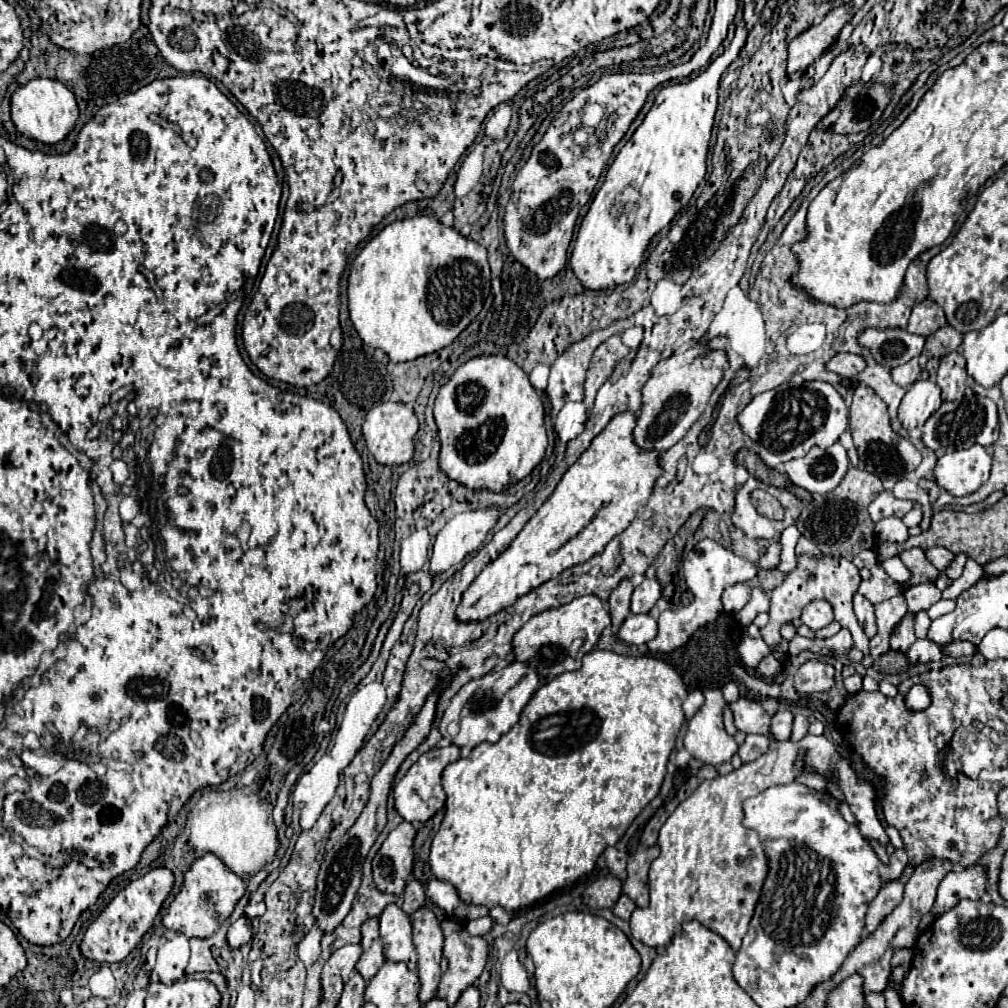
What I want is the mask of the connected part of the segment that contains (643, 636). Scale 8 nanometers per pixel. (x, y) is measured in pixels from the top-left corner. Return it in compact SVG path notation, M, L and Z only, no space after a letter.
M631 613L617 631L617 639L627 645L643 645L649 643L657 635L657 621L649 613L635 615Z

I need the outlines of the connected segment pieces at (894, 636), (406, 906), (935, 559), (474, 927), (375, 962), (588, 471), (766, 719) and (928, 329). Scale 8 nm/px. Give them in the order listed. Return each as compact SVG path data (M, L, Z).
M905 613L903 619L895 625L895 629L889 633L889 643L891 643L891 649L895 651L901 651L901 653L907 653L907 649L917 641L915 637L915 621L913 621L913 613Z
M409 881L407 883L407 887L405 887L405 891L403 891L403 905L401 905L401 909L407 913L407 915L411 915L415 909L419 909L421 905L425 903L425 889L421 887L421 883L419 881Z
M931 547L931 549L925 551L925 555L927 555L927 559L929 559L939 571L943 571L943 569L949 565L949 561L955 557L951 551L947 551L947 549L943 549L943 547Z
M487 915L487 917L479 917L479 919L475 919L475 921L469 921L469 923L467 923L467 931L469 931L471 935L485 935L485 933L489 933L491 925L493 925L493 921L491 921L491 917Z
M367 919L367 923L363 923L363 931L361 931L361 947L363 947L363 955L357 961L357 971L369 981L379 967L385 963L383 957L383 945L379 939L379 921L377 919Z
M621 413L615 415L609 421L609 425L591 441L589 449L567 469L567 473L555 487L553 495L527 521L527 525L521 529L515 541L495 561L491 561L467 587L467 591L459 601L459 607L455 609L455 615L461 623L477 623L479 619L489 619L491 615L497 615L499 611L511 607L515 599L527 595L527 591L533 591L545 581L555 579L559 573L563 573L573 565L589 561L593 555L601 553L615 535L619 535L629 527L629 523L635 519L637 509L649 501L653 483L661 475L659 453L641 451L633 443L633 435L631 435L633 427L635 427L635 415Z
M739 697L737 701L729 703L729 709L735 717L735 727L747 735L765 735L769 731L771 717L763 711L759 701Z
M925 299L913 307L907 331L927 337L927 335L935 333L939 327L943 327L945 323L947 321L945 321L943 309L933 299Z

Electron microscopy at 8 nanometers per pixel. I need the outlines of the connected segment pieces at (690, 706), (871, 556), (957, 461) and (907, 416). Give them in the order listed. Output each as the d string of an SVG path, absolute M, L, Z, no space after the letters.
M695 689L695 691L691 691L689 693L689 697L685 699L685 703L683 703L683 711L685 711L685 715L687 715L687 719L691 719L695 713L697 713L697 709L703 705L703 693L699 691L699 689Z
M863 549L863 551L859 551L859 553L853 557L853 563L855 563L859 569L863 569L863 567L871 569L871 567L877 563L877 553L875 553L873 549Z
M971 445L963 451L945 453L935 467L937 483L955 497L977 491L991 471L991 455L981 445Z
M917 379L905 393L899 407L899 421L905 429L921 427L941 407L939 385L931 379Z

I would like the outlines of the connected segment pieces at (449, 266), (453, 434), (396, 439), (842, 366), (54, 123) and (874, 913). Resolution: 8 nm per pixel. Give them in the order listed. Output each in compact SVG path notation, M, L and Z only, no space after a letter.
M425 215L397 219L369 239L351 263L347 283L349 315L357 335L373 349L385 351L391 361L413 361L449 345L479 315L489 291L487 249Z
M477 355L459 365L449 381L441 385L433 413L441 439L439 467L449 479L455 479L469 489L503 491L511 483L527 477L545 455L547 435L543 425L543 403L529 383L527 373L505 355Z
M381 403L375 405L363 421L363 437L367 441L369 453L375 457L381 465L403 465L413 457L413 437L419 429L417 417L411 407L405 407L403 403Z
M837 353L827 363L827 369L841 377L855 377L863 371L863 367L867 367L867 361L861 355L853 355L853 353Z
M33 79L27 85L19 87L11 97L11 119L19 133L27 139L41 141L45 145L57 145L63 141L79 121L79 107L73 93L53 79Z
M891 881L869 903L869 911L867 911L867 917L865 917L865 935L873 933L877 929L877 925L901 903L903 887L905 885L901 881Z

